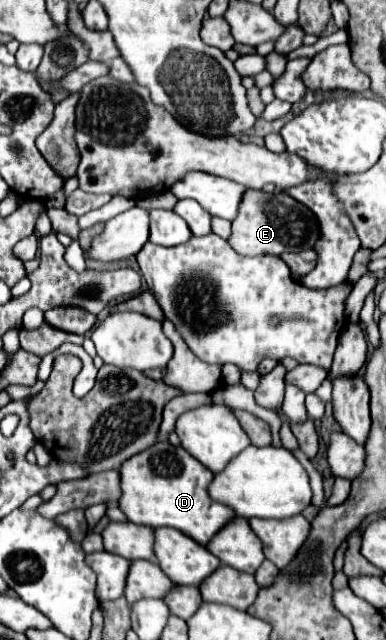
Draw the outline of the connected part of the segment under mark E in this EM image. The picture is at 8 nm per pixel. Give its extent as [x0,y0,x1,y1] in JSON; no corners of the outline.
[229,191,321,255]

